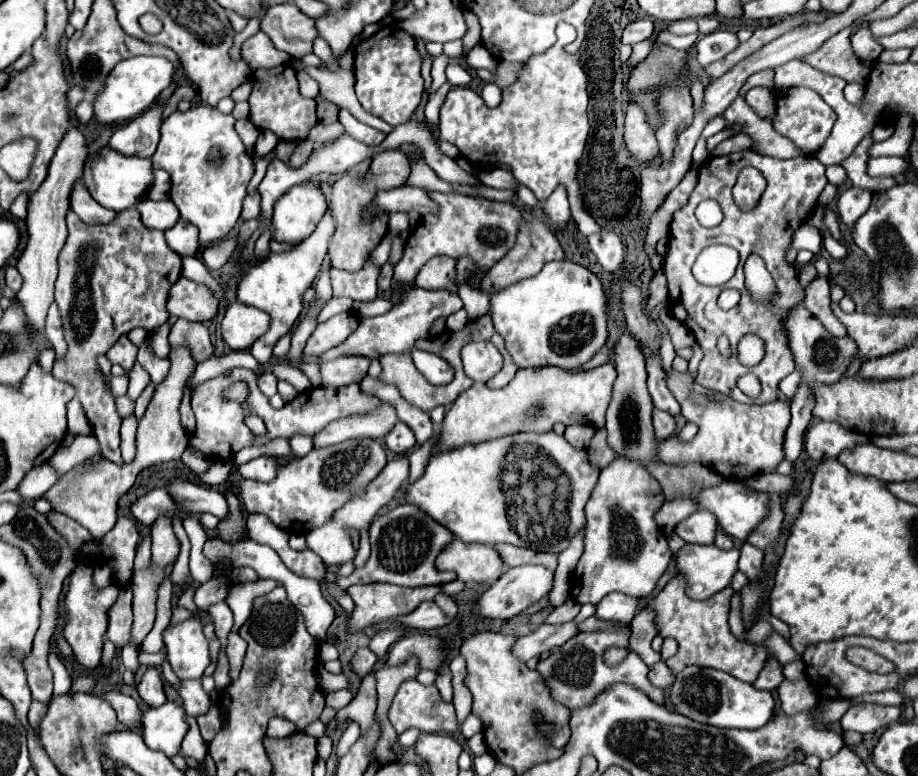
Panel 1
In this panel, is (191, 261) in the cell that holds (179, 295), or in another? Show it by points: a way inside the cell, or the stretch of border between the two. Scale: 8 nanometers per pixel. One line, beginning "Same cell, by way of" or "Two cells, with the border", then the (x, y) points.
Two cells, with the border (181, 275), (207, 286), (219, 303)

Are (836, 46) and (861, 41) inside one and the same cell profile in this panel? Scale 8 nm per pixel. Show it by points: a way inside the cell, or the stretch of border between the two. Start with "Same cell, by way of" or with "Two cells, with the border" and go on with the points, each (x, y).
Two cells, with the border (852, 35), (851, 45), (853, 51), (856, 53), (857, 57), (861, 59), (861, 61), (863, 62)

